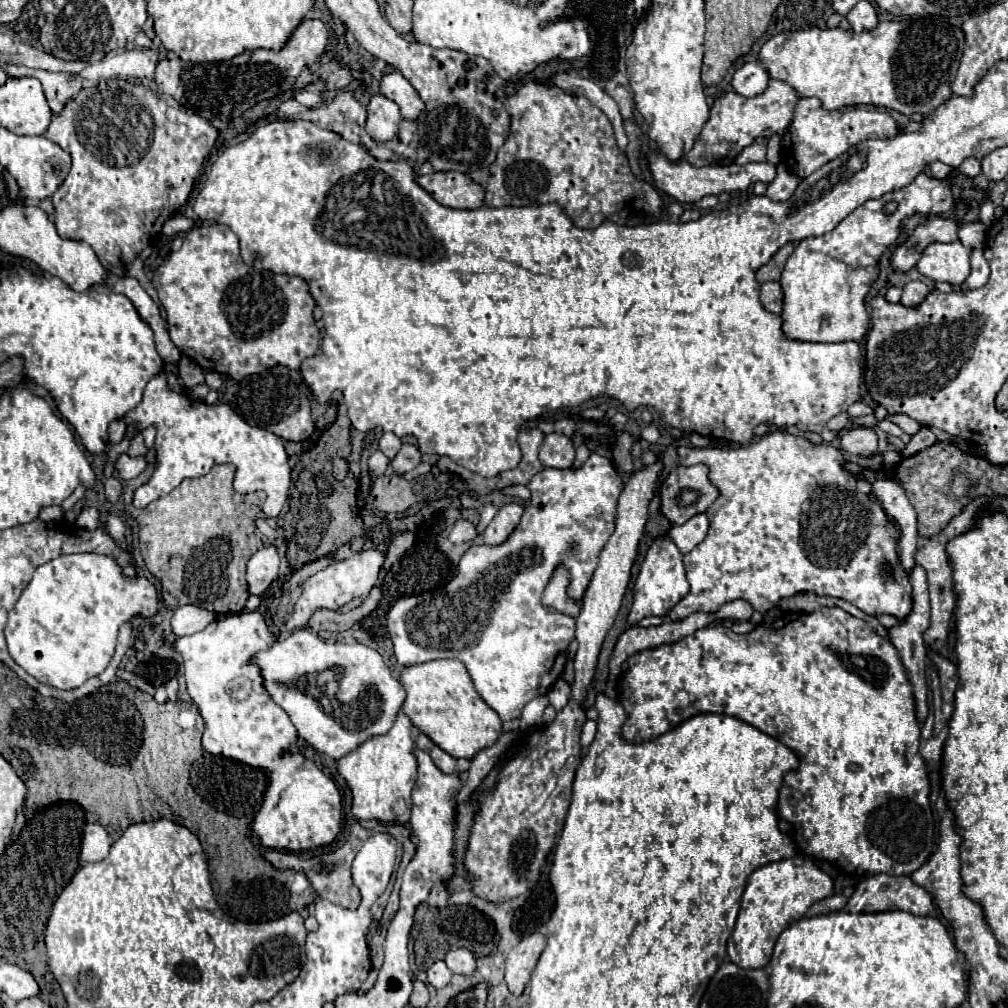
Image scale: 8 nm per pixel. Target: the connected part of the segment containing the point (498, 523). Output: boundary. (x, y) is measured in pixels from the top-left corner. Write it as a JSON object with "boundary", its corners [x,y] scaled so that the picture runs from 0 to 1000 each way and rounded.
{"boundary":[[[502,500],[494,506],[494,510],[488,514],[488,518],[484,520],[484,524],[478,530],[480,540],[484,542],[496,542],[500,540],[500,536],[504,536],[504,532],[512,526],[512,522],[516,520],[518,514],[518,502],[514,500]]]}

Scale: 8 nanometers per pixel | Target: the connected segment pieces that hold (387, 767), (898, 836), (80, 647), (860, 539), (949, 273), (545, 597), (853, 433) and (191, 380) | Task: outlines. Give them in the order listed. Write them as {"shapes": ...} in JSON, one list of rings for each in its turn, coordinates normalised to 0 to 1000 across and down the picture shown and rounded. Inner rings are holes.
{"shapes":[[[[401,706],[393,708],[389,722],[379,730],[369,730],[353,744],[333,754],[335,768],[349,784],[349,808],[353,813],[377,813],[377,815],[403,815],[391,806],[393,796],[401,796],[407,802],[407,784],[413,774],[413,752],[409,748],[411,736],[407,730],[409,718]]],[[[813,603],[806,609],[786,609],[786,615],[772,615],[764,621],[752,621],[744,629],[728,629],[726,625],[718,621],[702,621],[694,623],[687,631],[677,633],[671,639],[655,641],[651,645],[639,645],[627,653],[623,653],[623,667],[615,677],[615,696],[623,708],[623,714],[617,722],[617,730],[623,736],[641,736],[649,734],[651,730],[663,726],[665,722],[673,720],[677,714],[696,708],[696,706],[706,706],[706,708],[722,708],[728,712],[738,714],[740,718],[752,722],[752,724],[766,724],[766,730],[780,738],[794,754],[792,766],[782,766],[778,770],[778,778],[774,784],[774,794],[772,794],[772,808],[780,813],[784,813],[794,827],[796,843],[802,849],[821,853],[832,859],[839,867],[867,869],[867,867],[885,867],[885,869],[903,869],[907,863],[919,857],[919,853],[925,847],[927,839],[927,812],[925,812],[925,802],[923,802],[923,774],[921,774],[921,764],[919,758],[911,746],[913,740],[913,718],[909,714],[909,698],[905,694],[905,679],[901,675],[899,663],[893,657],[893,651],[889,643],[885,643],[883,635],[871,631],[865,621],[853,613],[847,613],[845,609],[833,605],[833,603]],[[843,758],[851,758],[853,764],[847,766],[843,764]]],[[[95,548],[58,552],[36,563],[30,579],[18,593],[16,601],[8,609],[6,637],[8,647],[18,661],[22,661],[30,671],[46,681],[71,685],[85,675],[97,671],[107,661],[113,651],[117,625],[123,617],[131,613],[151,613],[157,609],[157,587],[155,581],[145,571],[123,571],[119,560],[113,552],[103,552]]],[[[762,429],[758,431],[754,437],[742,440],[742,442],[734,442],[734,444],[688,444],[688,442],[673,442],[673,452],[675,452],[675,460],[677,462],[687,462],[687,460],[700,460],[704,464],[702,474],[706,476],[706,480],[712,484],[714,492],[712,496],[706,500],[706,504],[702,504],[702,514],[704,514],[704,526],[702,532],[698,534],[698,538],[694,538],[687,548],[683,548],[679,552],[679,563],[681,563],[681,573],[685,577],[685,587],[667,603],[667,607],[663,609],[665,615],[679,615],[688,607],[712,607],[716,599],[738,593],[740,597],[746,599],[746,603],[754,609],[760,609],[764,603],[768,603],[776,593],[784,593],[790,591],[794,587],[806,587],[812,591],[827,591],[827,593],[835,593],[843,599],[847,599],[849,603],[853,603],[855,607],[863,609],[863,611],[873,611],[873,609],[883,609],[889,611],[891,615],[897,615],[901,611],[901,607],[905,605],[905,581],[901,577],[901,567],[895,563],[893,560],[893,552],[889,546],[889,522],[883,522],[883,516],[879,512],[879,508],[875,506],[875,502],[865,494],[859,492],[855,488],[851,488],[849,484],[849,474],[847,470],[837,464],[839,456],[835,452],[835,448],[831,444],[827,444],[825,440],[806,440],[800,435],[794,433],[786,433],[782,429]]],[[[952,240],[923,242],[909,262],[911,270],[927,280],[954,282],[962,272],[962,248]]],[[[554,560],[540,589],[538,589],[538,599],[542,603],[550,603],[552,607],[556,609],[562,609],[562,611],[567,611],[571,613],[575,609],[575,603],[577,603],[577,595],[567,595],[567,591],[563,591],[563,565]]],[[[865,425],[843,427],[843,429],[835,431],[833,438],[835,438],[835,444],[839,448],[851,450],[851,452],[863,452],[871,444],[871,433],[869,433],[869,429]]],[[[181,353],[179,361],[177,361],[177,369],[179,369],[179,375],[185,381],[185,385],[187,385],[187,381],[202,381],[200,365],[192,357],[187,357],[187,353]]]]}

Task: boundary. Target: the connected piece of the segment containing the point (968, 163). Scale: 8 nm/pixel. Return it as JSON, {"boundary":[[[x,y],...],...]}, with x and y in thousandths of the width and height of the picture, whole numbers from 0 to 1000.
{"boundary":[[[960,157],[960,159],[956,159],[954,163],[952,163],[952,167],[950,167],[950,171],[954,173],[954,175],[960,175],[960,177],[966,177],[966,175],[970,175],[972,173],[972,159],[968,159],[968,157]]]}

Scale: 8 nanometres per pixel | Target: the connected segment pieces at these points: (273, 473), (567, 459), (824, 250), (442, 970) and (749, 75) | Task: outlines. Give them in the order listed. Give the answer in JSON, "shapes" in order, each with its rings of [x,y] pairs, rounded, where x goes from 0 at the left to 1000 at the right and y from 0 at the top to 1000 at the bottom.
{"shapes":[[[[157,369],[145,381],[141,399],[119,417],[123,421],[137,421],[139,427],[145,427],[149,423],[155,425],[155,466],[153,466],[151,474],[147,476],[147,480],[143,480],[141,484],[137,484],[133,488],[135,504],[145,504],[151,496],[165,492],[183,474],[198,474],[198,472],[206,470],[212,460],[228,458],[234,462],[234,488],[244,490],[244,488],[252,488],[252,486],[262,486],[266,496],[260,500],[260,508],[264,510],[264,514],[274,514],[278,510],[278,506],[284,498],[284,492],[286,492],[286,484],[288,484],[288,462],[286,462],[286,450],[282,446],[282,440],[274,431],[266,429],[262,425],[252,425],[252,423],[244,421],[224,399],[208,403],[202,397],[190,395],[188,391],[177,391],[177,389],[169,387],[165,369]]],[[[544,431],[536,442],[536,458],[542,464],[565,464],[569,458],[569,438],[560,431]]],[[[911,173],[903,185],[881,190],[871,198],[861,198],[815,236],[792,240],[774,276],[778,290],[776,327],[780,335],[794,339],[853,339],[863,321],[857,294],[871,274],[871,256],[891,236],[893,220],[909,210],[933,214],[942,204],[942,187],[935,179]]],[[[437,952],[437,954],[431,954],[427,960],[425,960],[425,974],[431,978],[431,980],[440,980],[446,970],[448,970],[448,964],[444,962],[444,958]]],[[[740,62],[726,75],[726,87],[738,97],[746,97],[746,95],[754,95],[754,91],[758,91],[758,87],[762,85],[762,79],[764,79],[764,75],[758,65],[754,65],[752,62],[750,63]]]]}

